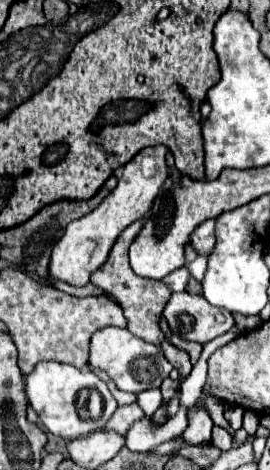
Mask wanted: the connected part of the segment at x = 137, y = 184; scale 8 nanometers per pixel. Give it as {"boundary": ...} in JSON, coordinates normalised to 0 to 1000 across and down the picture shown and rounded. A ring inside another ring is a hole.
{"boundary":[[[563,311],[519,319],[467,353],[430,362],[437,396],[378,426],[378,434],[319,455],[311,464],[259,472],[244,481],[237,502],[215,511],[193,536],[193,557],[185,557],[185,587],[215,591],[230,600],[252,600],[267,609],[311,609],[333,600],[333,583],[363,574],[444,494],[481,481],[489,472],[533,464],[563,438],[563,426],[593,409],[607,383],[622,379],[622,353],[615,353],[615,311]]]}

